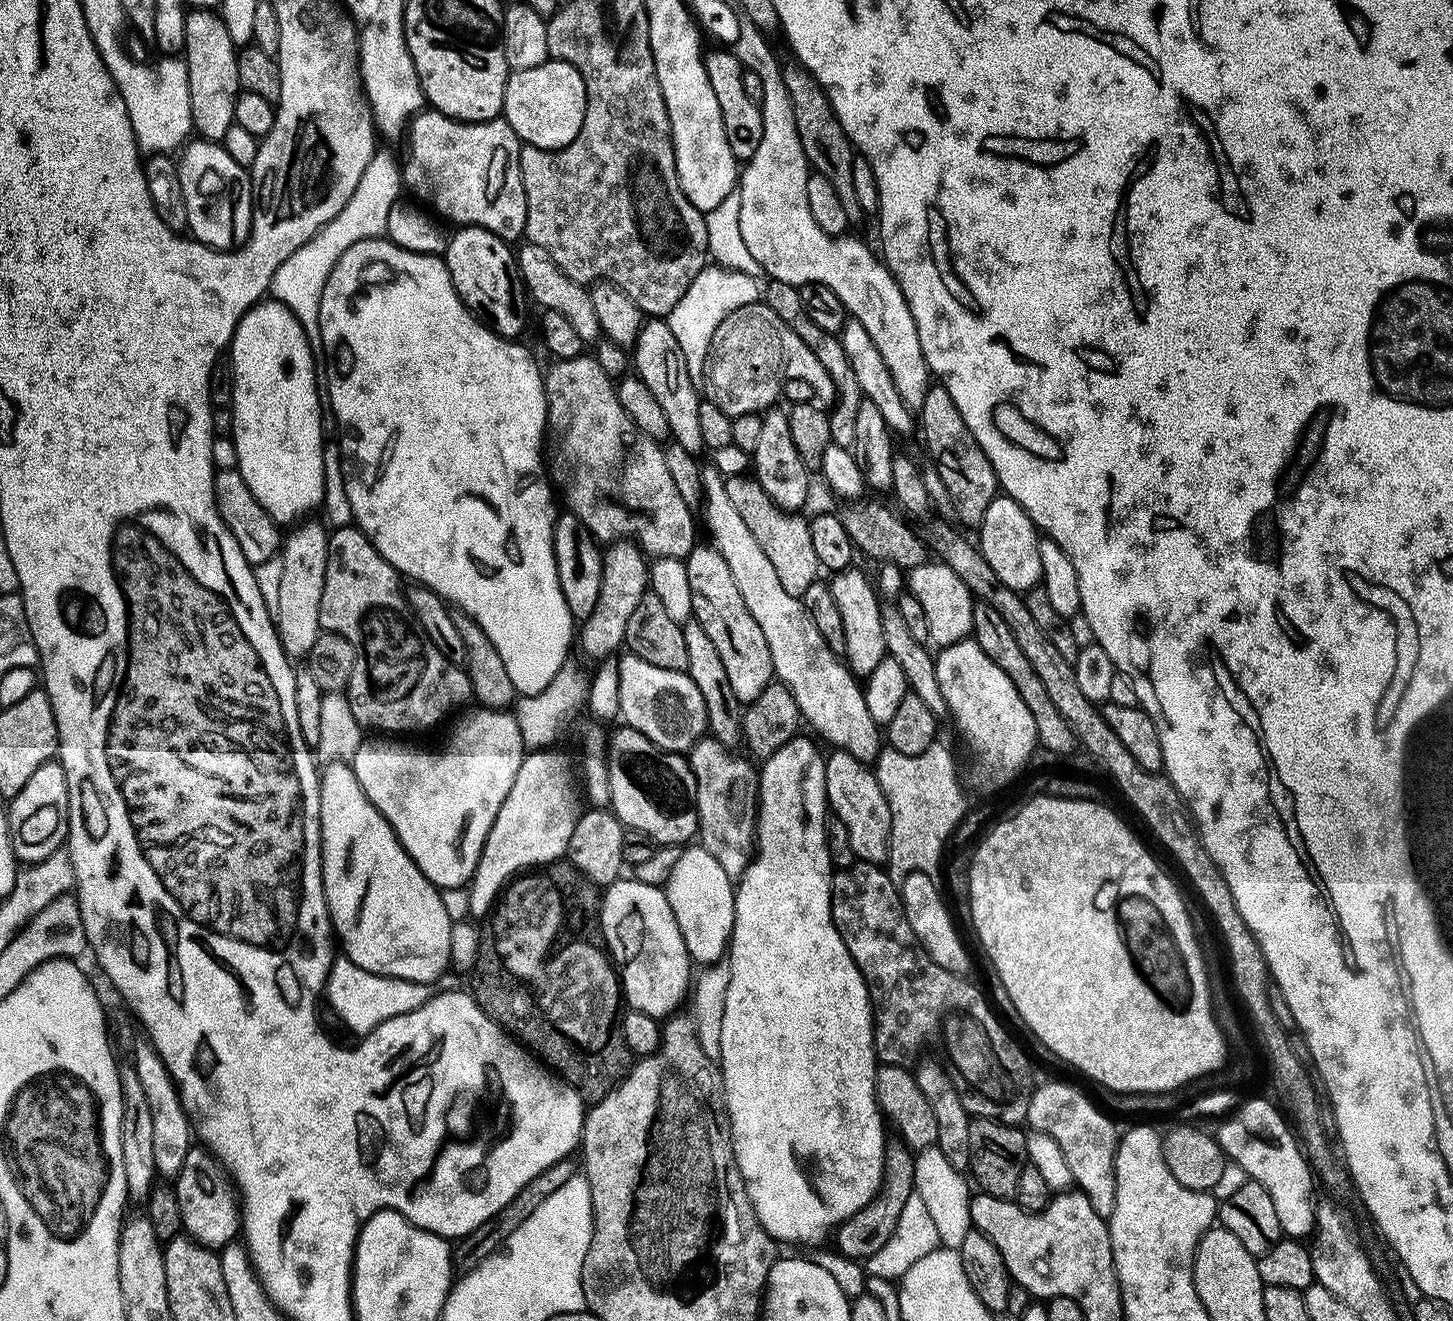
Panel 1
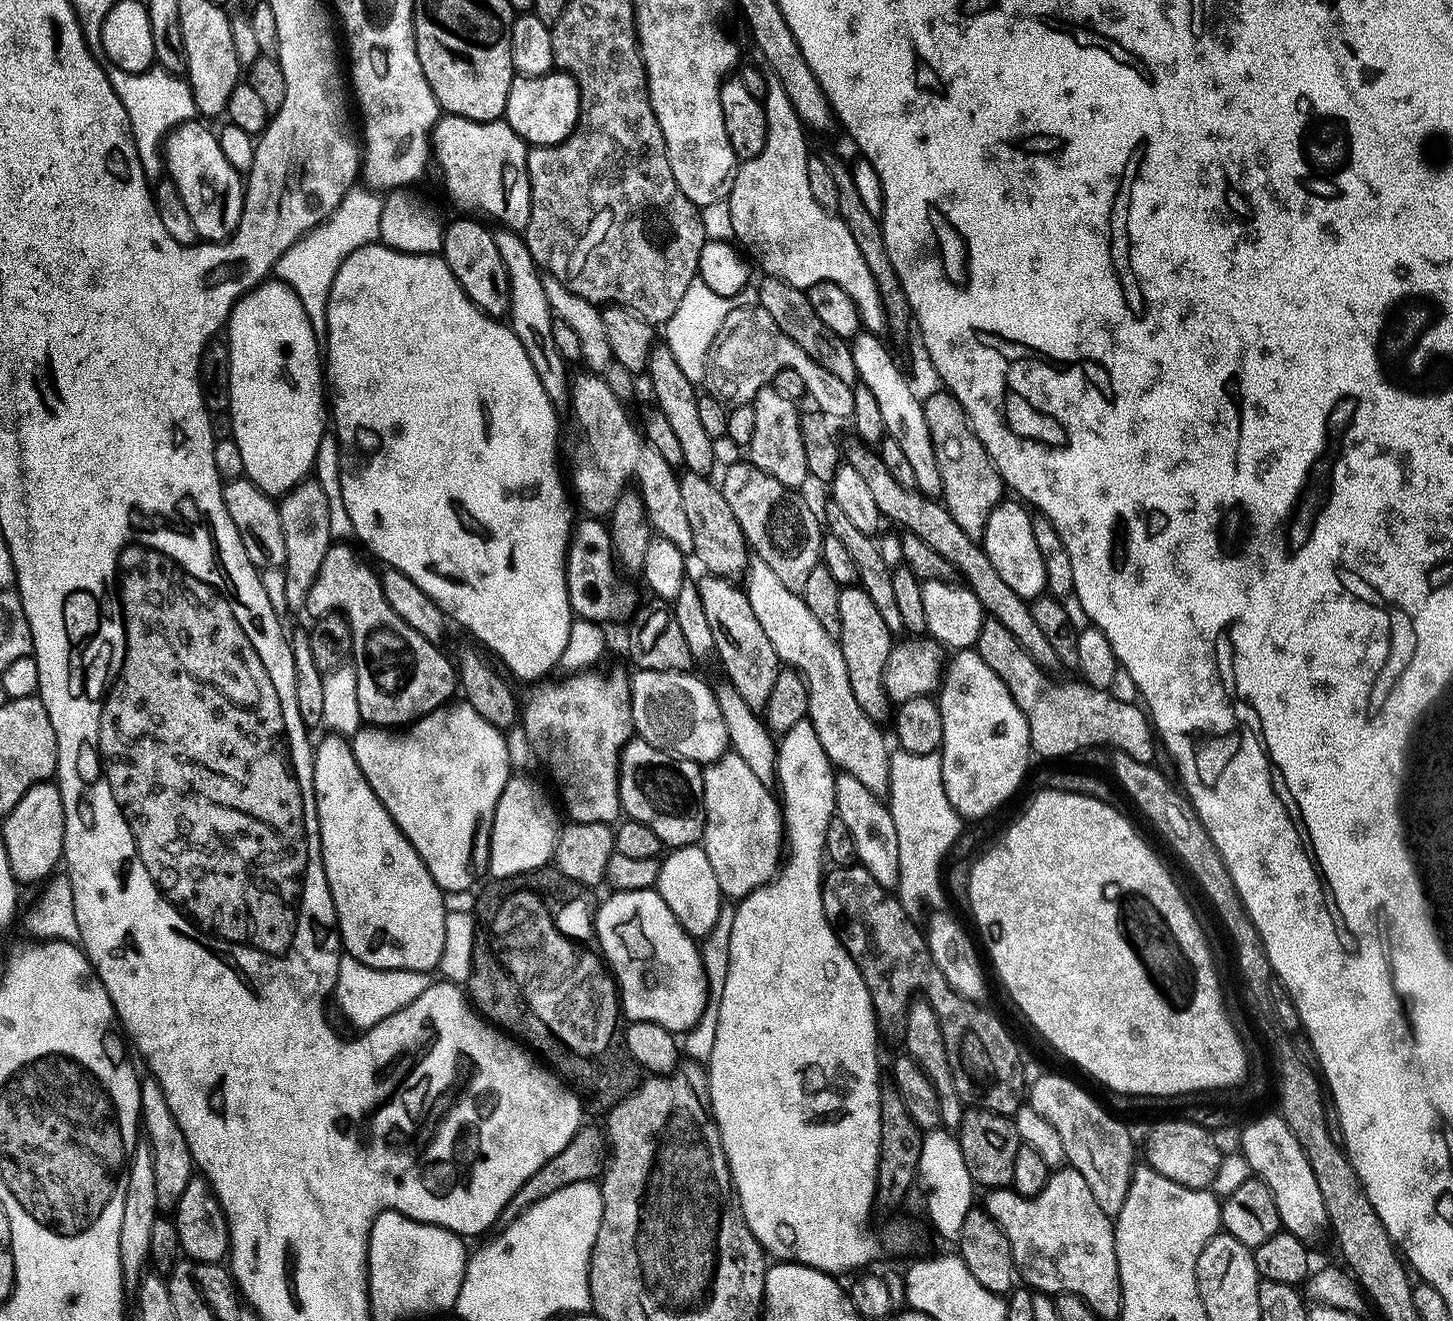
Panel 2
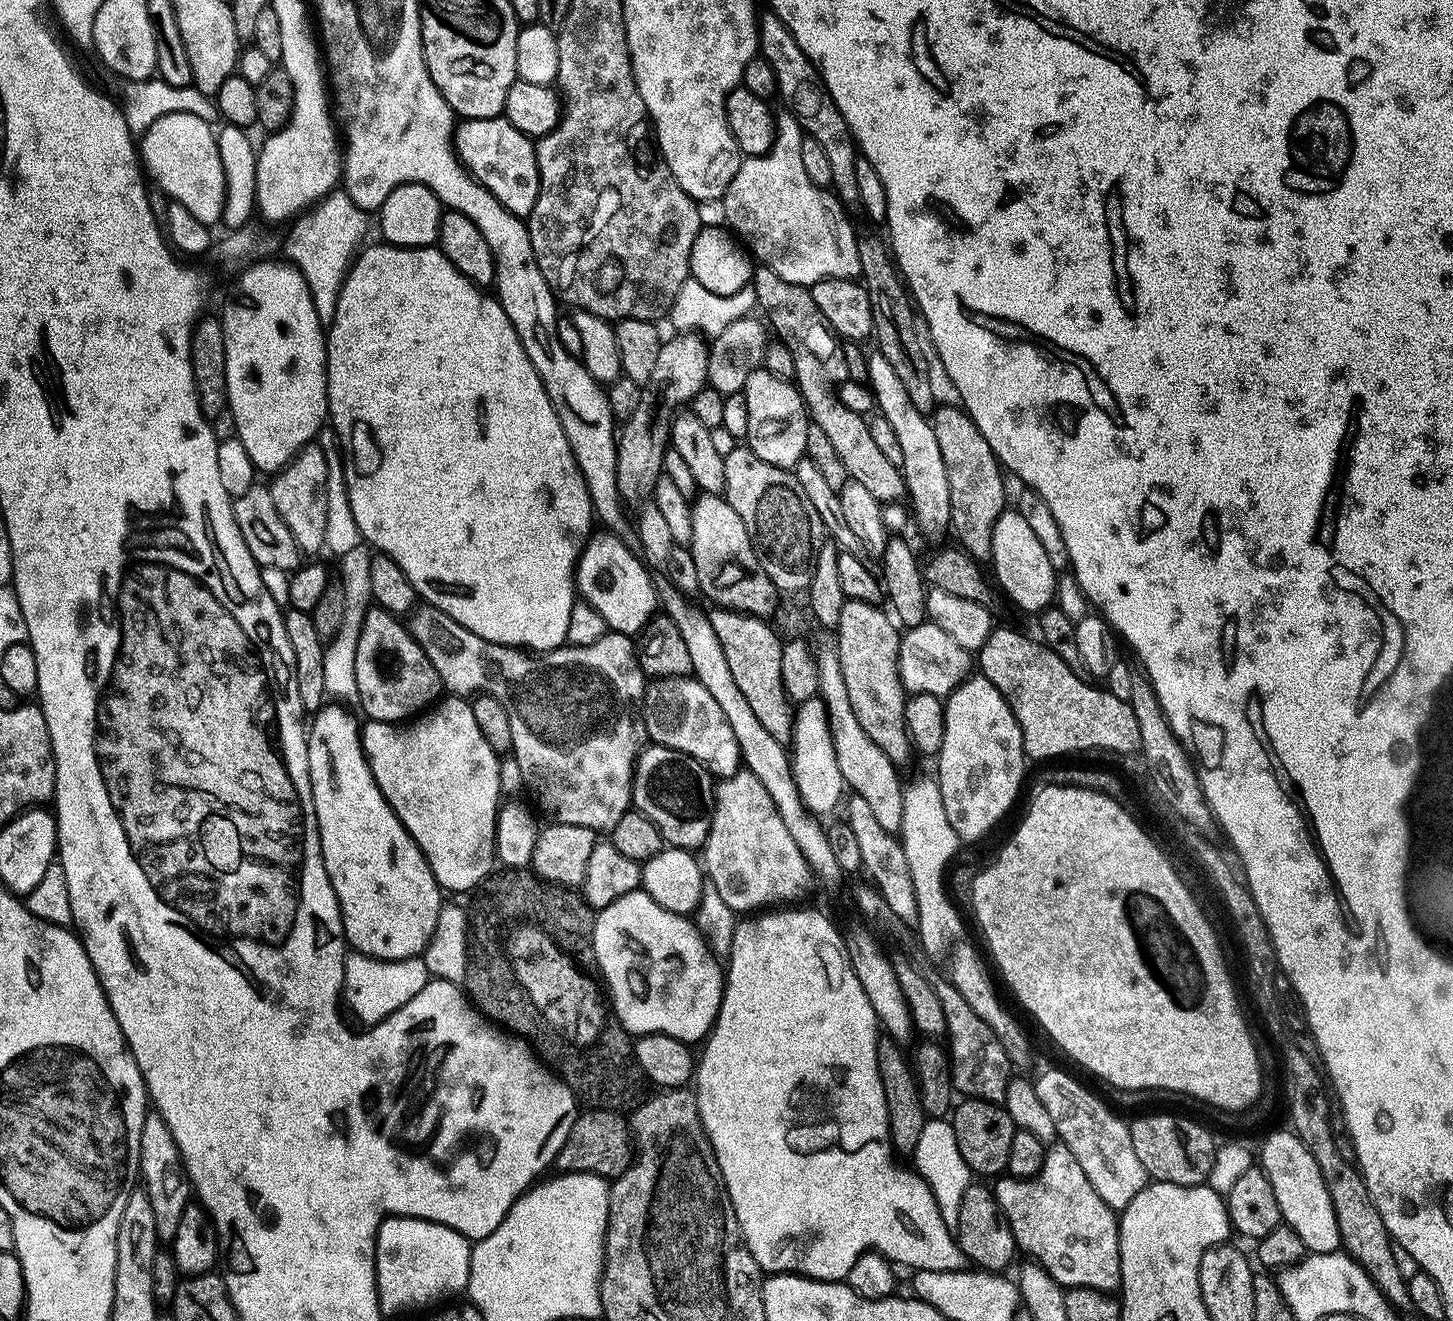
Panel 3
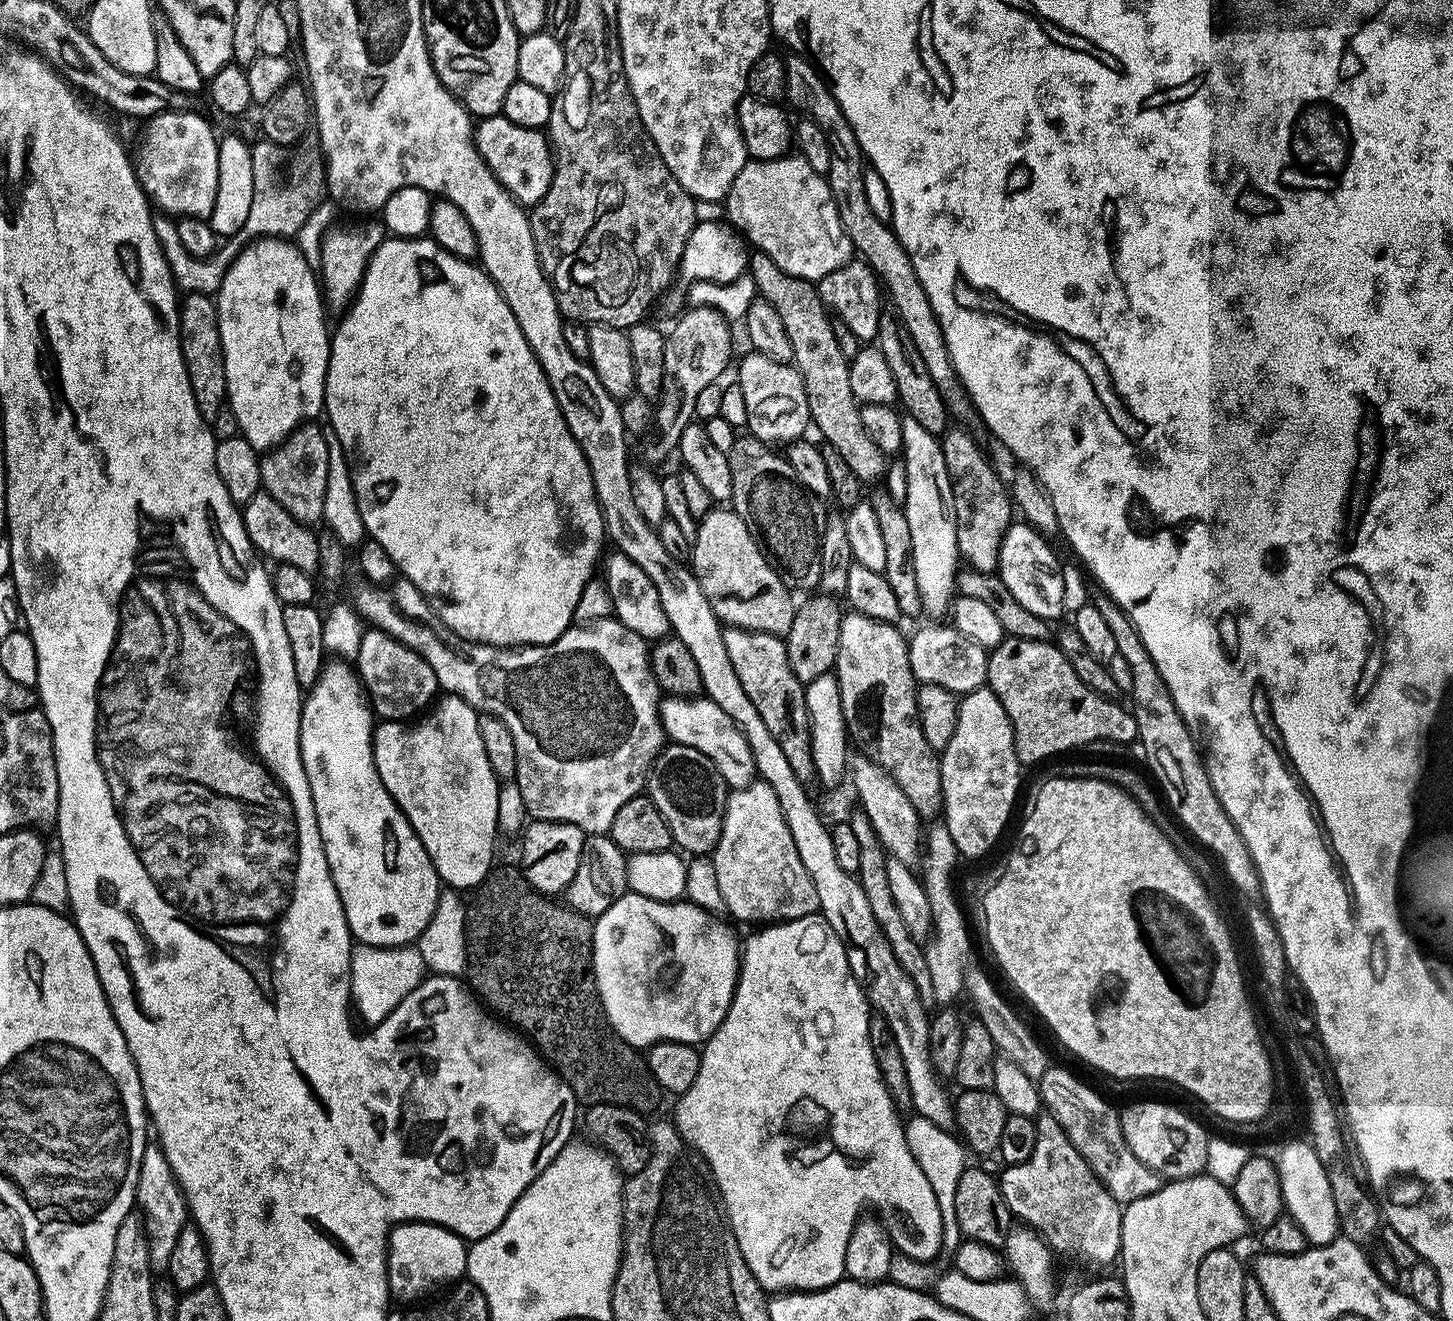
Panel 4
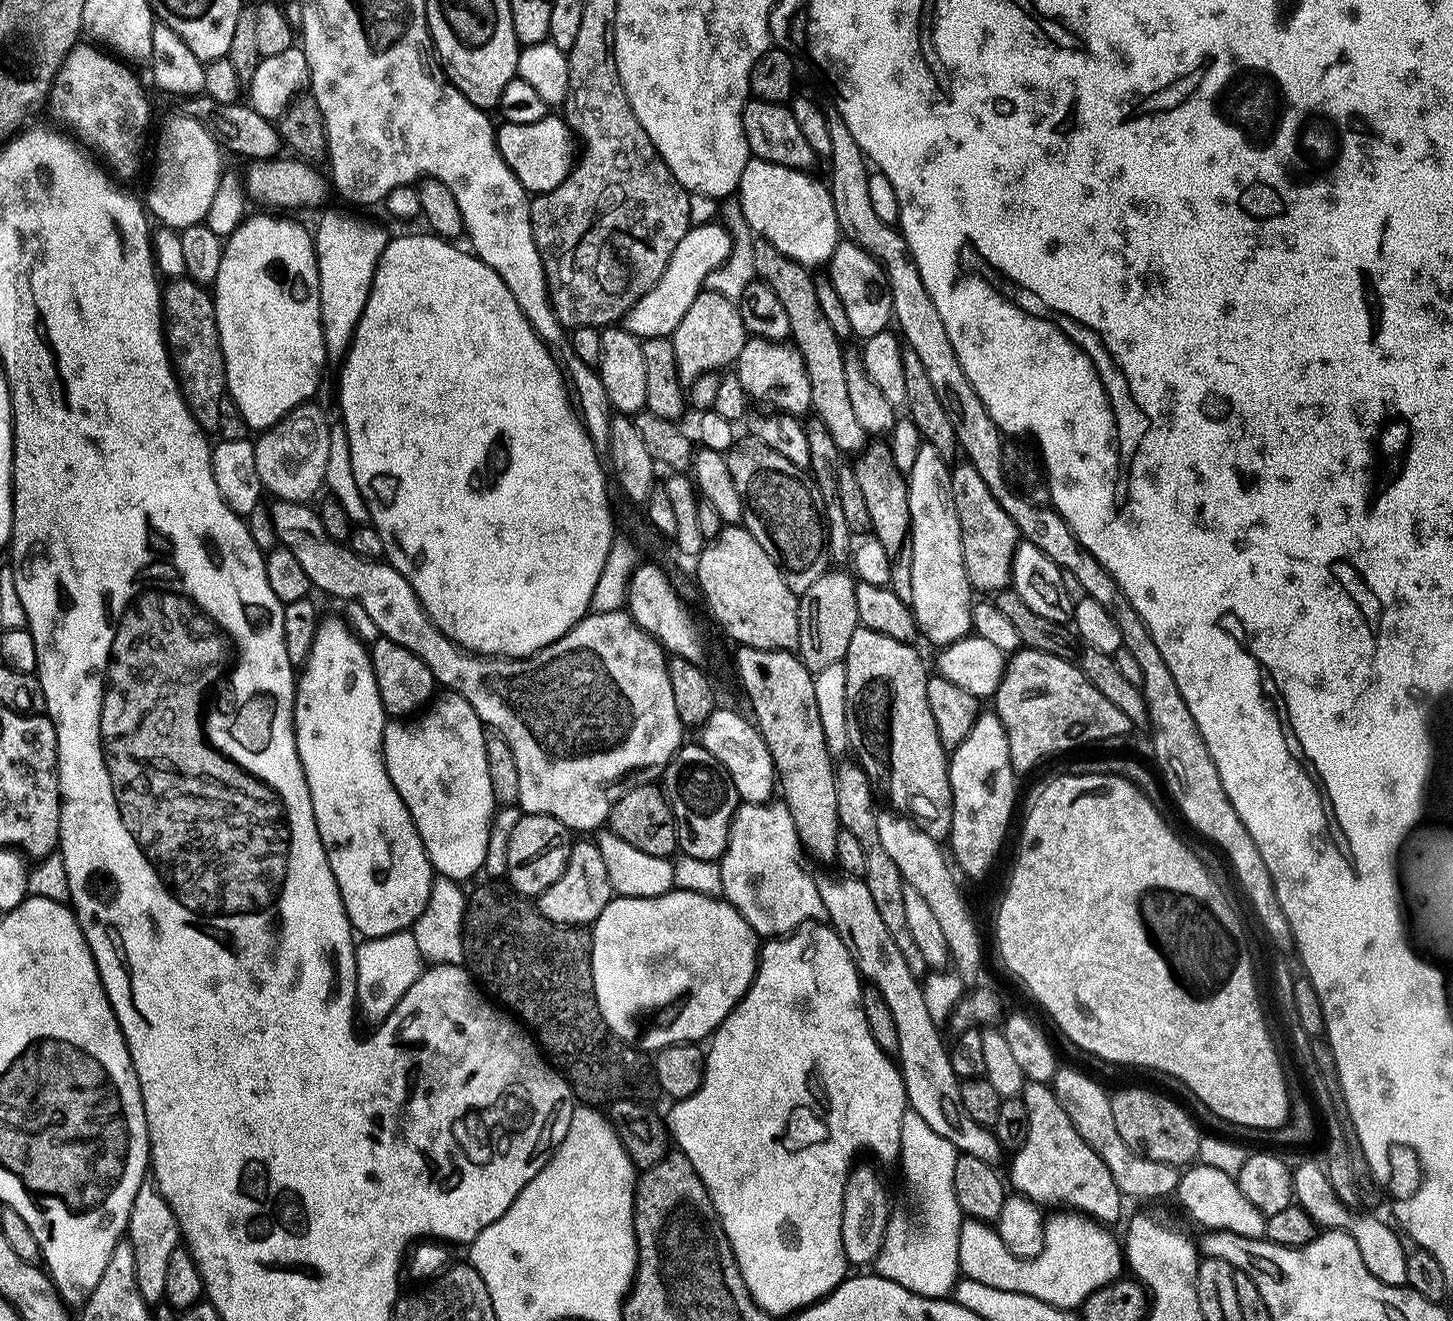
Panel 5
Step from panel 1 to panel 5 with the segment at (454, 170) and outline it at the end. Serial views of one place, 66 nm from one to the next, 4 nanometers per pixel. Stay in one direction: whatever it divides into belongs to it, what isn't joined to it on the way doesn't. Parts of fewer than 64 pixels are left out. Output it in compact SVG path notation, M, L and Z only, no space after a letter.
M549 115L547 119L534 122L533 125L514 125L505 123L498 132L500 153L510 166L510 170L522 182L529 194L543 194L558 190L562 182L571 174L574 167L574 133L568 127L567 119Z

